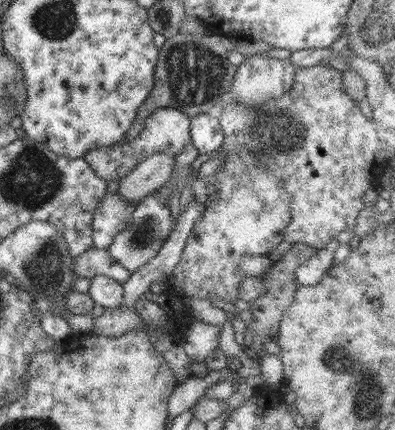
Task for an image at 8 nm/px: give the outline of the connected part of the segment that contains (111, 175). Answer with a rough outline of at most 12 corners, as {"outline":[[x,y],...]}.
{"outline":[[158,107],[136,139],[82,158],[105,181],[121,179],[144,157],[176,157],[191,143],[190,116]]}

